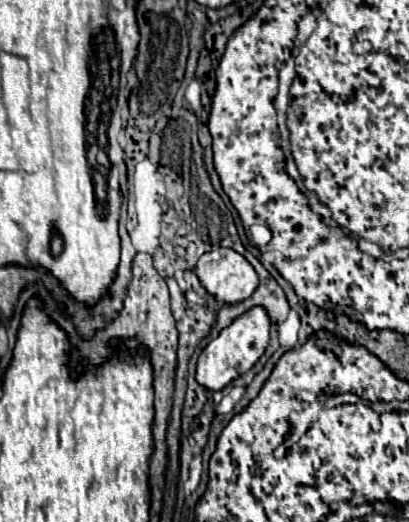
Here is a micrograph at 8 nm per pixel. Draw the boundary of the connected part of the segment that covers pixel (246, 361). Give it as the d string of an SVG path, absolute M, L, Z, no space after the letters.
M252 307L242 317L234 319L230 327L226 327L218 339L210 341L208 347L198 357L196 367L196 381L206 387L208 391L222 391L234 379L242 377L246 371L254 367L254 363L264 355L268 347L268 333L270 333L270 319L262 307Z

